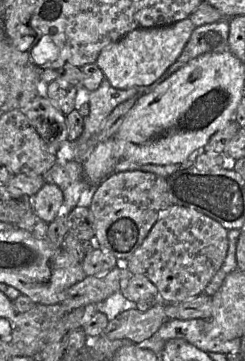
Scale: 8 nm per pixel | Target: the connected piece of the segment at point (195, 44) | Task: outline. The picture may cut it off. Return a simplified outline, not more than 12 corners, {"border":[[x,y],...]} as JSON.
{"border":[[229,19],[195,27],[178,59],[152,88],[192,59],[229,50]]}

